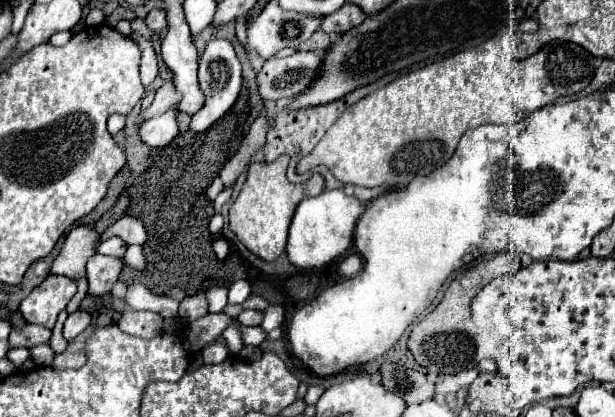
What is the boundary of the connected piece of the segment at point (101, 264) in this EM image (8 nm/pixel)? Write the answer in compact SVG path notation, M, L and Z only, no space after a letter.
M97 254L87 262L87 280L89 280L89 296L105 296L111 292L113 284L119 278L123 264L119 258Z

